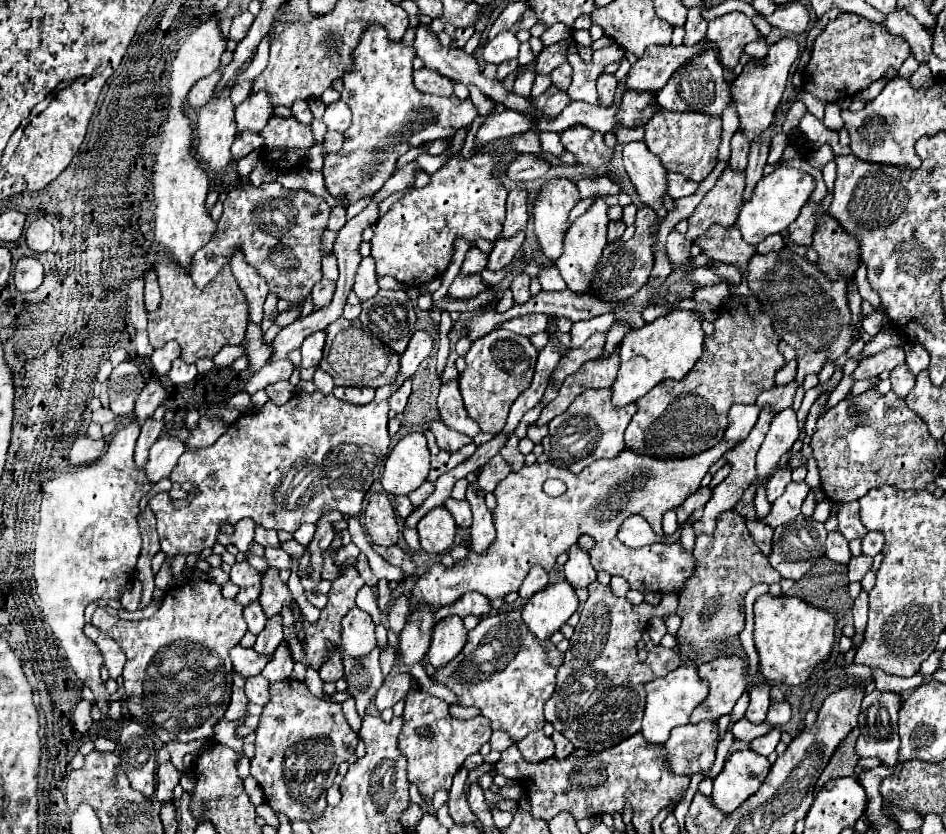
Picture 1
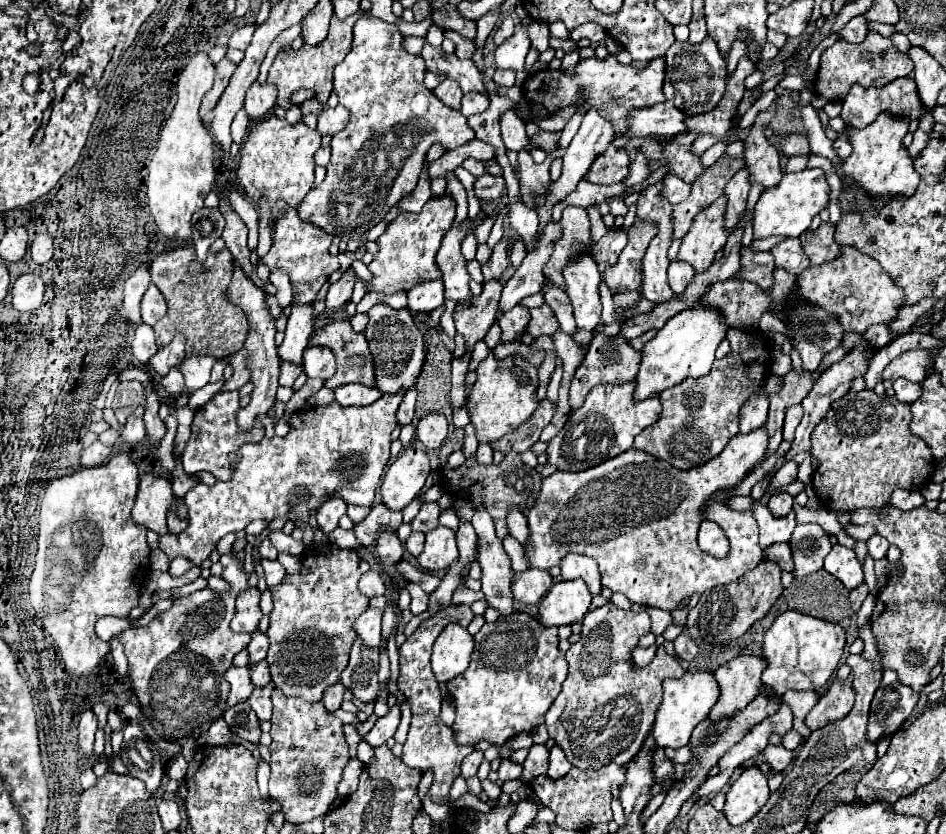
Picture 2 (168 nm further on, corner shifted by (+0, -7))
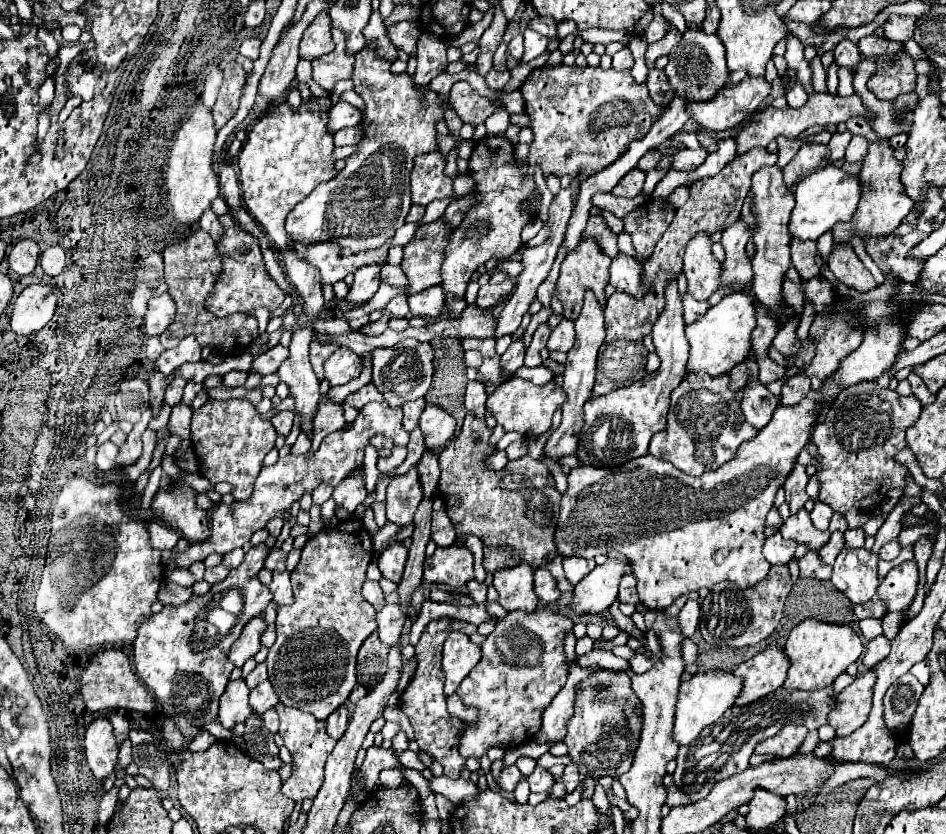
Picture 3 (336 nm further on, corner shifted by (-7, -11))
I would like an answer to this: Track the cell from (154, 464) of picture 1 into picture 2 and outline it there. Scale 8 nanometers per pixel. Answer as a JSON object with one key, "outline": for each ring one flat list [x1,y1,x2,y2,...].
{"outline":[[147,472,141,476,139,492,137,492,131,516,135,518,135,522,143,524,145,528,151,528,157,534,163,534,167,530,167,522,165,522,167,510,176,502,178,503,177,514,180,517,187,516,185,504,171,490,171,480,155,472]]}

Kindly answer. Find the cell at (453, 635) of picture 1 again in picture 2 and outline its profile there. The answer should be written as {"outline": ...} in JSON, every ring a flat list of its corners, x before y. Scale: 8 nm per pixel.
{"outline":[[447,624,433,644,431,666,439,682,449,682,469,666,473,652,473,636,459,624]]}

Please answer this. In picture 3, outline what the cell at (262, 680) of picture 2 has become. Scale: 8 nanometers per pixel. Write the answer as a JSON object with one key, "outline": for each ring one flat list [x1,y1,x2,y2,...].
{"outline":[[268,680,260,682,252,692,250,692,250,708,254,714,262,716,266,710,274,708,278,704,278,696,274,694,274,688,270,686]]}

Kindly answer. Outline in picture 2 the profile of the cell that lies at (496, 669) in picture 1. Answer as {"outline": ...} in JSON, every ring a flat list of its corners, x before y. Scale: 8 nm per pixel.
{"outline":[[525,612,499,618,493,624,487,622,475,634,477,646,471,654,469,668,447,682,457,708,453,730,459,744,477,744,479,740,505,744,519,732,533,732,543,724,543,716,561,692,567,676,565,654,557,648,557,628,543,628]]}

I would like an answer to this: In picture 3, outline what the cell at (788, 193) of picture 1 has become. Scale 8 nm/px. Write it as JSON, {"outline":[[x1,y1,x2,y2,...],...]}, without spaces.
{"outline":[[836,164,814,170,810,176,802,178,796,184,796,190,794,190,796,206,792,210,792,220,790,220,792,236,796,236,800,240,818,240,834,224,850,222,850,218,854,216,854,210,856,210,864,192,866,192,866,188,860,184,858,176,846,174]]}

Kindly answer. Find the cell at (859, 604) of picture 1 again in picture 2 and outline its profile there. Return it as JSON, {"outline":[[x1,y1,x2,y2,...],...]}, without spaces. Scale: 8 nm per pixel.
{"outline":[[867,555,867,558,865,559,865,562,863,564,863,572,864,572,864,583,866,583,869,587,869,590,871,594,876,594,875,588,877,579,875,576,875,570,874,570,874,560]]}

